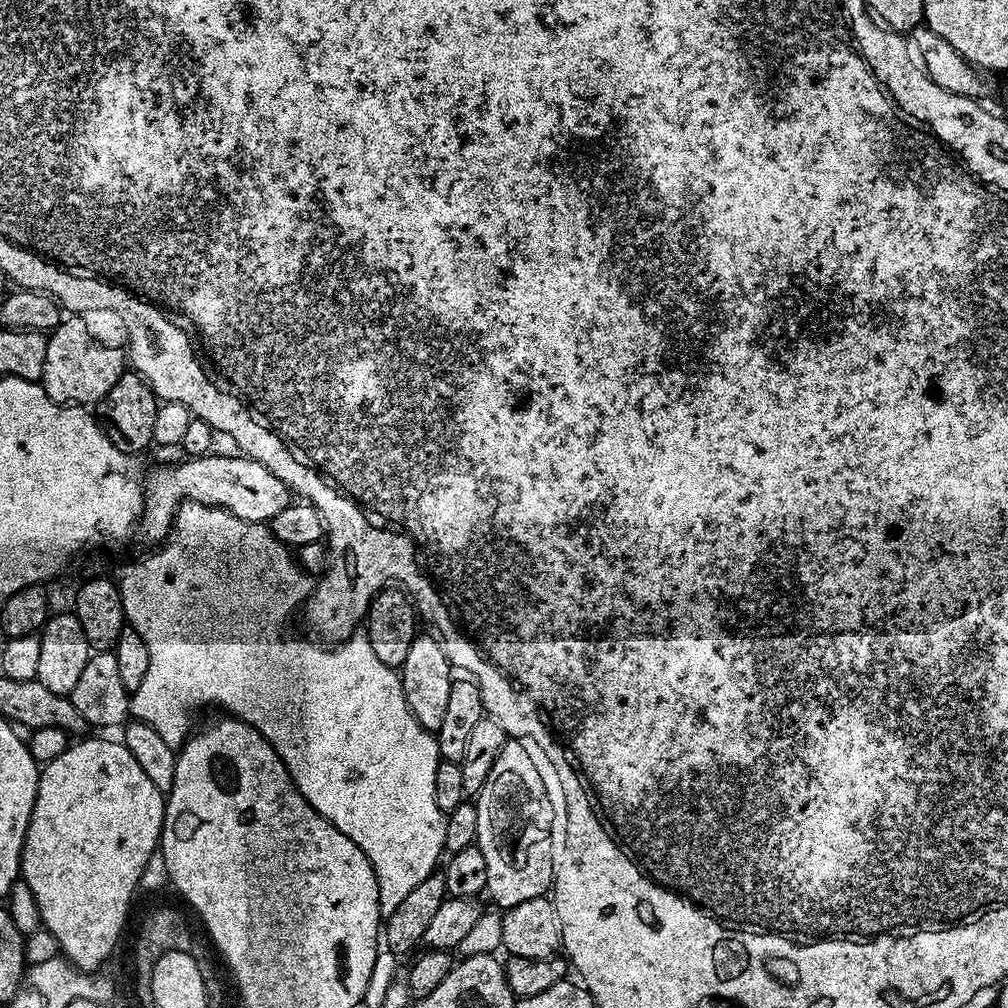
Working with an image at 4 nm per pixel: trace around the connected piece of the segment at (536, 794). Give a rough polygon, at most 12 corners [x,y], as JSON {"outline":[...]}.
{"outline":[[519,739],[475,797],[486,896],[548,896],[552,804]]}

